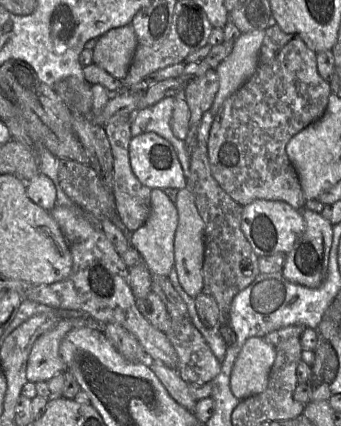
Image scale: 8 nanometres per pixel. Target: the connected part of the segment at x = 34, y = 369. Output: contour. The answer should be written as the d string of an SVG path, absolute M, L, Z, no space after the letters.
M85 317L61 320L52 330L41 335L30 352L27 368L27 381L37 383L48 382L58 373L66 371L66 365L60 355L59 348L64 337L73 329L87 326Z

